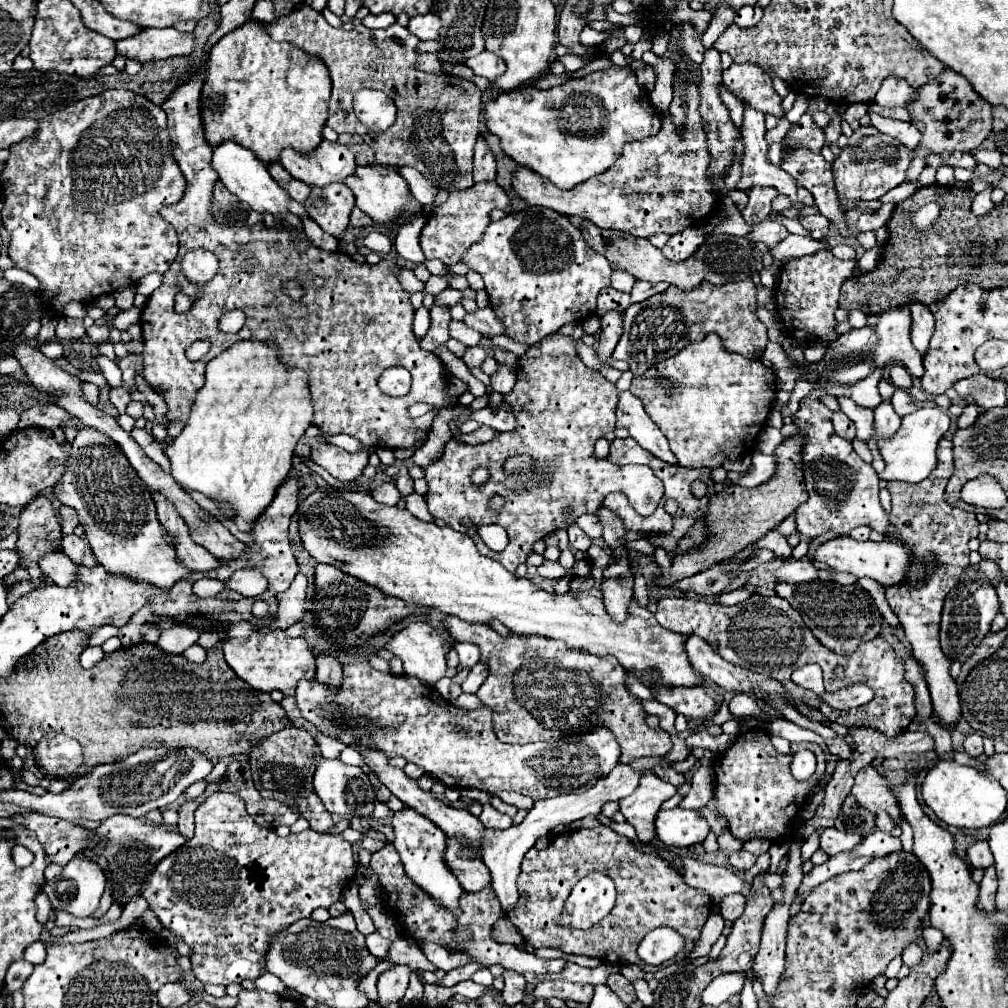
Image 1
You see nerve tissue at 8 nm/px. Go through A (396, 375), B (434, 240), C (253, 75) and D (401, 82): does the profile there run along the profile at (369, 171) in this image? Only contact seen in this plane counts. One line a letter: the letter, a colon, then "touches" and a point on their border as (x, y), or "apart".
A: apart
B: apart
C: apart
D: touches (385, 165)

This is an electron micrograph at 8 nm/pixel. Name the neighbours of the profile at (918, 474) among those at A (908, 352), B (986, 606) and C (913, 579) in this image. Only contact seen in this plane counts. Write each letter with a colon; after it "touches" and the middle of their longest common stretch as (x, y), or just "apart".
A: apart
B: apart
C: touches (929, 472)

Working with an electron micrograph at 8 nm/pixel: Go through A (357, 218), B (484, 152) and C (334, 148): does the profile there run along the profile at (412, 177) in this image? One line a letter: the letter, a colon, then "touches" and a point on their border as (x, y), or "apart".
A: apart
B: apart
C: apart

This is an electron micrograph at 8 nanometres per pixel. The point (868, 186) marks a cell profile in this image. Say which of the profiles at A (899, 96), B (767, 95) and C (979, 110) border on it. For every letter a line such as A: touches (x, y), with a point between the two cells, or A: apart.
A: apart
B: apart
C: touches (909, 164)

